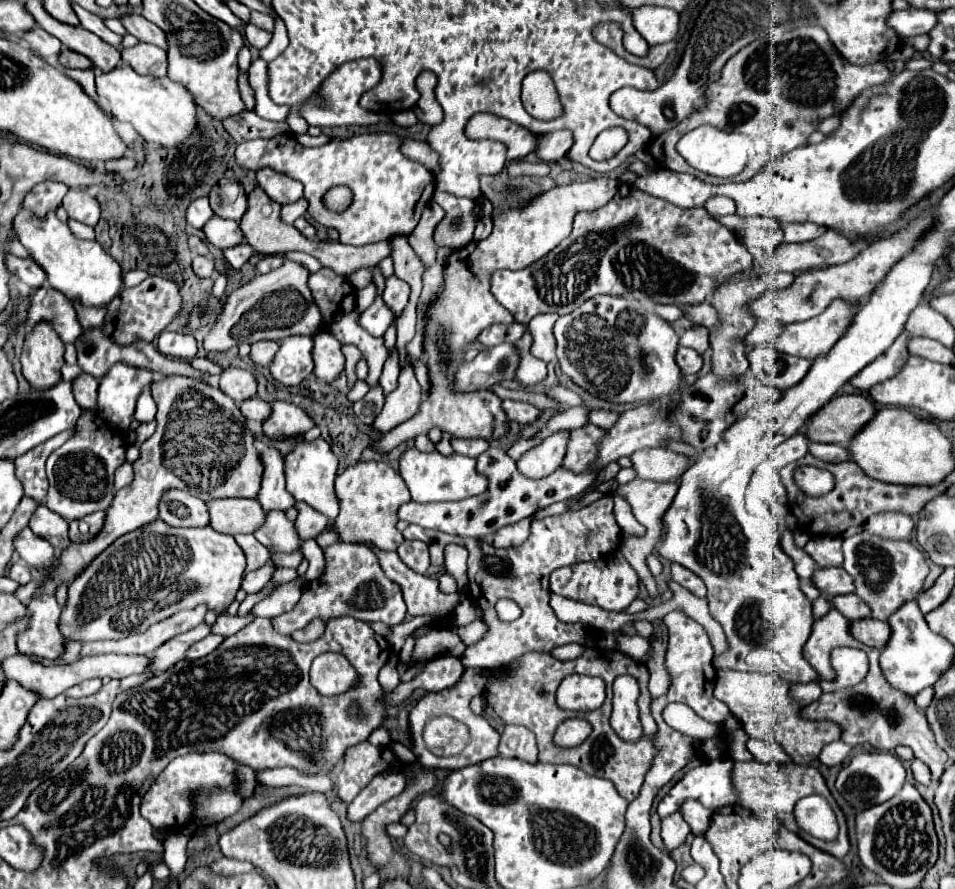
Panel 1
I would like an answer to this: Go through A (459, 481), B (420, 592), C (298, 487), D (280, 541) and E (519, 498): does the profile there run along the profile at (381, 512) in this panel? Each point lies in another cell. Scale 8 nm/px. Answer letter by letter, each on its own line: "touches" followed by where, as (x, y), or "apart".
A: touches (405, 484)
B: touches (382, 550)
C: touches (320, 511)
D: touches (297, 531)
E: touches (400, 506)

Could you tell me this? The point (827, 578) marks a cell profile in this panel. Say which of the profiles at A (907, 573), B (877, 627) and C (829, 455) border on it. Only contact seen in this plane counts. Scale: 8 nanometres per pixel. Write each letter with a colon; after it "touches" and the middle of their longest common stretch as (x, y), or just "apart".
A: touches (851, 576)
B: apart
C: apart

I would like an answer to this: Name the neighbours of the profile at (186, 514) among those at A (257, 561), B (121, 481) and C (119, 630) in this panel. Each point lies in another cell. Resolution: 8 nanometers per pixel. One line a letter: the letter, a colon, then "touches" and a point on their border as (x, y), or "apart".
A: apart
B: apart
C: touches (181, 526)

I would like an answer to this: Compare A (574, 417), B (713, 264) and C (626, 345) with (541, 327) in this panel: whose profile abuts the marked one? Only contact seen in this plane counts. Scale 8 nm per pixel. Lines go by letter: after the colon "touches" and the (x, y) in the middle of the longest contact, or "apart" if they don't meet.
A: apart
B: touches (543, 313)
C: touches (555, 339)

